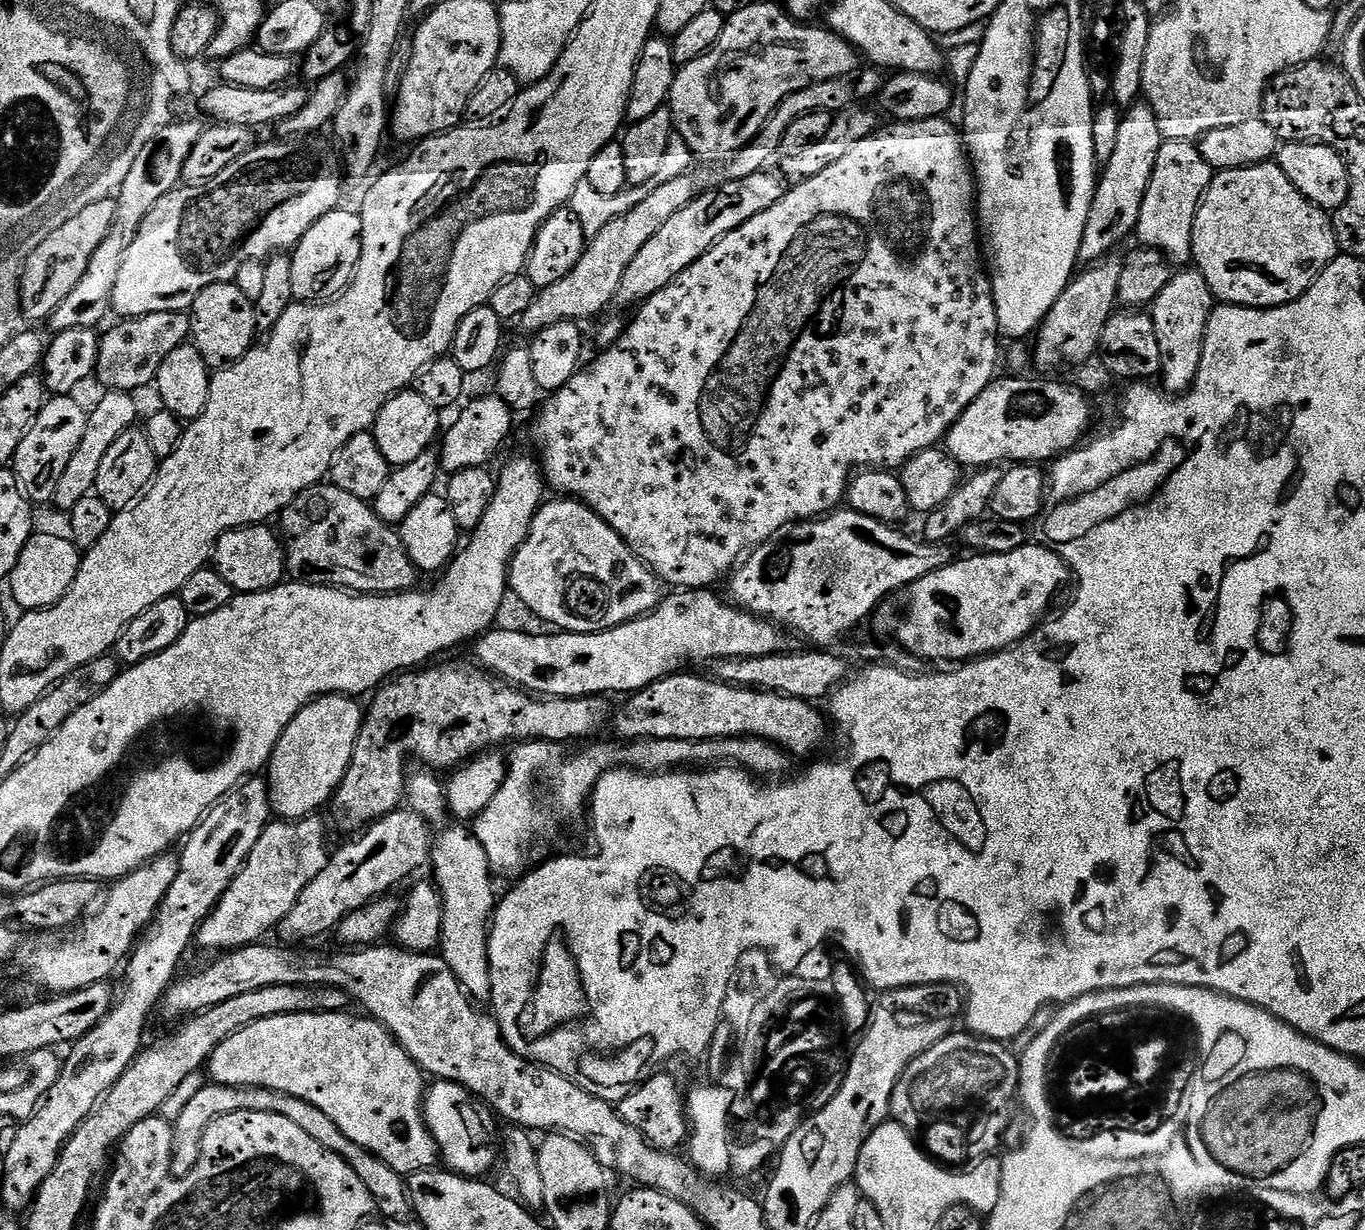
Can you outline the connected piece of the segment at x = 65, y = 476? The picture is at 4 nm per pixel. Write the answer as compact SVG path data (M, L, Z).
M105 391L103 395L104 397L90 408L86 434L82 434L82 442L78 442L78 450L74 450L74 458L70 458L66 471L63 472L58 482L58 490L54 490L52 504L60 507L61 513L71 512L74 506L78 506L78 502L82 502L82 498L93 495L98 478L98 466L102 466L102 458L106 458L106 450L110 450L110 446L118 442L118 434L122 434L137 423L138 417L131 394Z

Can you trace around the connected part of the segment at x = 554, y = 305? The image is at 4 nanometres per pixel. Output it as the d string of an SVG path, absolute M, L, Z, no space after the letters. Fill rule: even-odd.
M872 66L861 67L850 76L830 78L826 82L811 84L809 88L803 88L786 97L777 106L772 117L764 123L762 131L742 151L736 153L723 166L717 167L720 169L716 173L704 168L697 176L685 174L672 176L667 178L668 180L661 179L651 189L653 192L649 196L642 197L629 212L628 209L621 211L620 215L606 222L606 226L602 226L602 230L598 230L598 234L587 241L582 258L578 258L578 266L574 266L574 270L570 270L570 274L566 274L562 282L554 282L554 286L546 286L537 291L534 302L530 302L526 314L520 316L518 327L528 332L527 334L535 334L546 326L554 326L558 322L567 320L585 322L584 320L594 319L608 303L616 300L616 291L622 286L622 274L626 274L626 266L634 262L638 250L642 250L642 246L646 246L646 242L650 242L650 238L654 238L654 234L658 234L658 230L662 230L662 226L666 226L666 222L670 222L670 218L674 218L678 210L690 206L690 202L694 202L701 192L709 191L713 185L727 184L729 180L741 180L750 174L765 171L771 165L768 163L778 156L786 130L790 130L792 123L802 118L802 114L811 112L835 114L847 108L855 108L861 102L867 101L864 100L867 96L875 97L881 87L881 73Z

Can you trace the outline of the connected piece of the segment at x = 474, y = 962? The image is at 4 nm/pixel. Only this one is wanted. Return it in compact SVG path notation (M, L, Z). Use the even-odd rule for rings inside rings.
M452 822L449 828L435 833L432 842L430 869L436 877L434 883L440 893L444 917L440 927L439 955L454 972L454 978L463 986L473 1001L487 1001L492 994L490 986L490 958L488 933L490 921L498 903L498 892L492 889L494 877L482 842L472 835L463 823Z

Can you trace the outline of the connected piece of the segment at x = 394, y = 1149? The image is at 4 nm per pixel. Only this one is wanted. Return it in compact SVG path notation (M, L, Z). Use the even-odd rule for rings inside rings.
M348 1010L314 1011L262 1018L262 1022L254 1022L238 1030L238 1034L226 1038L226 1042L214 1050L206 1065L207 1075L214 1084L236 1088L269 1088L318 1107L346 1134L350 1142L364 1147L402 1177L435 1169L441 1154L424 1120L422 1101L426 1095L426 1083L420 1067L380 1025L379 1020L364 1014L351 1016L350 1013Z

